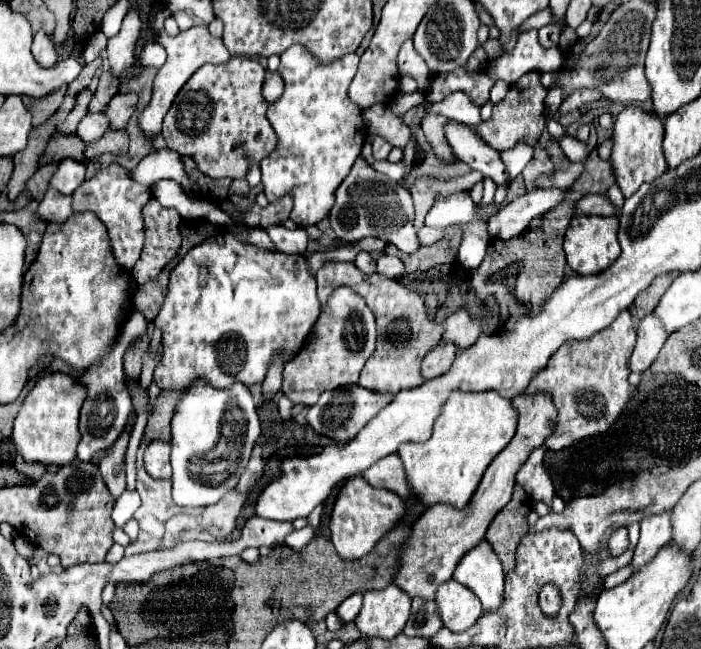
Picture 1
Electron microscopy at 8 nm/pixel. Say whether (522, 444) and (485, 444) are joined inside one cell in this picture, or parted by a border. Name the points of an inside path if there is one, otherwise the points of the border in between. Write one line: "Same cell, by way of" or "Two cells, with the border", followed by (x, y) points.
Two cells, with the border (434, 505), (446, 503), (463, 508), (470, 501), (487, 467), (509, 445), (515, 436), (518, 425), (518, 413), (512, 400)

